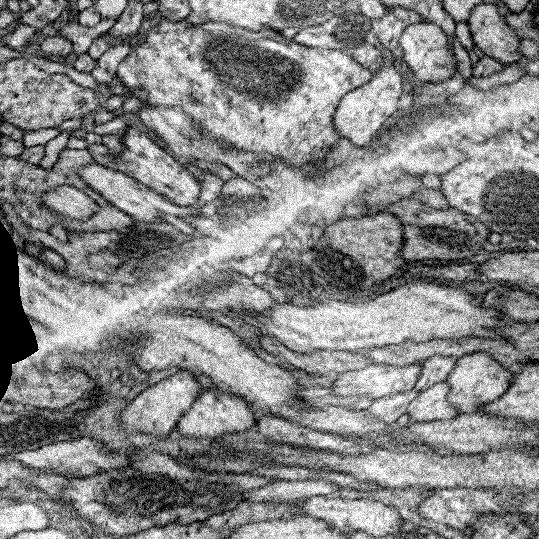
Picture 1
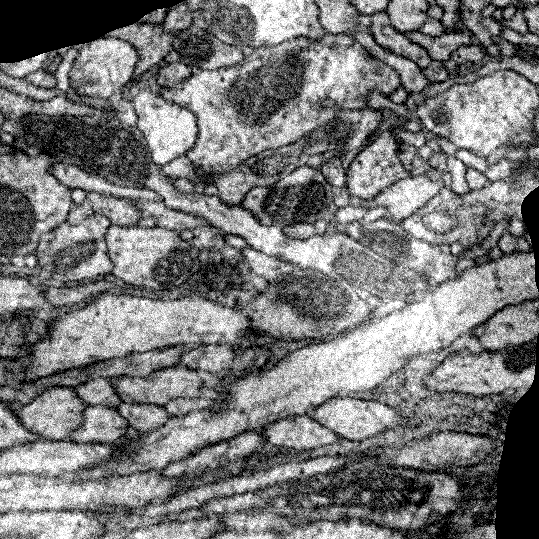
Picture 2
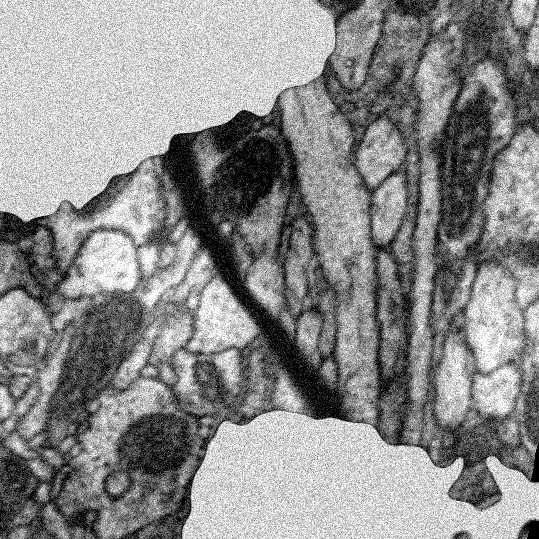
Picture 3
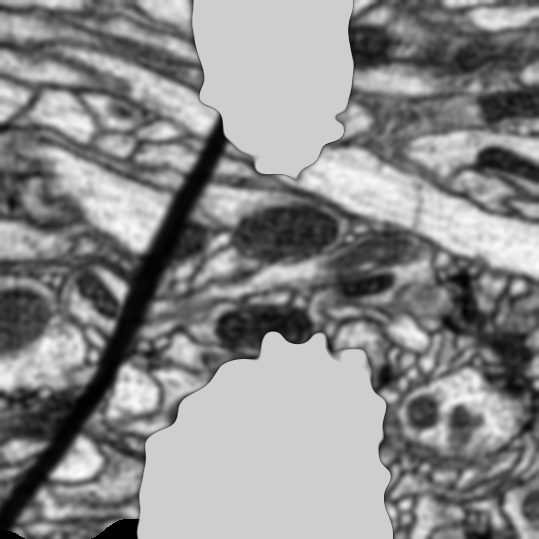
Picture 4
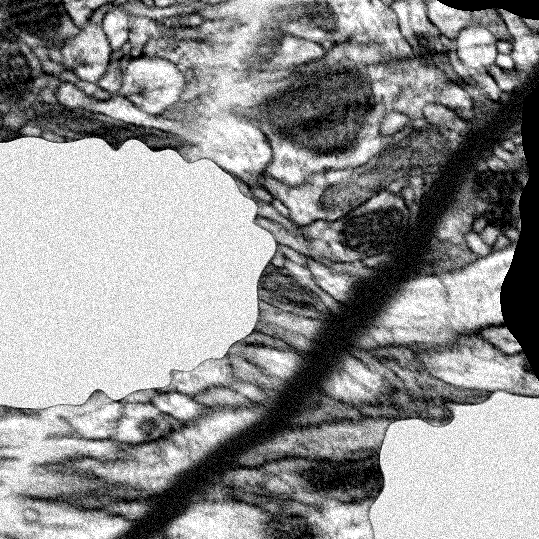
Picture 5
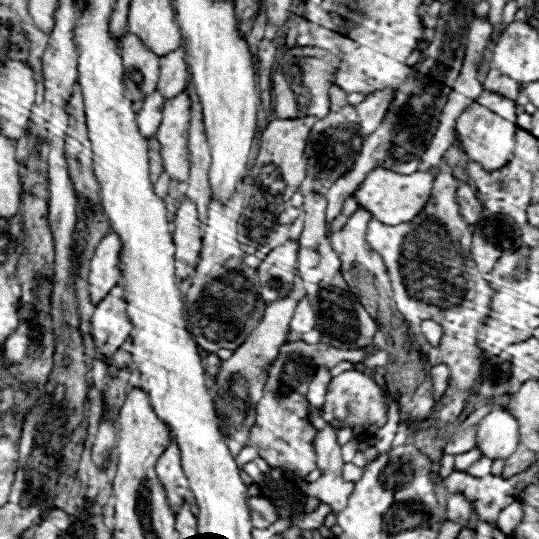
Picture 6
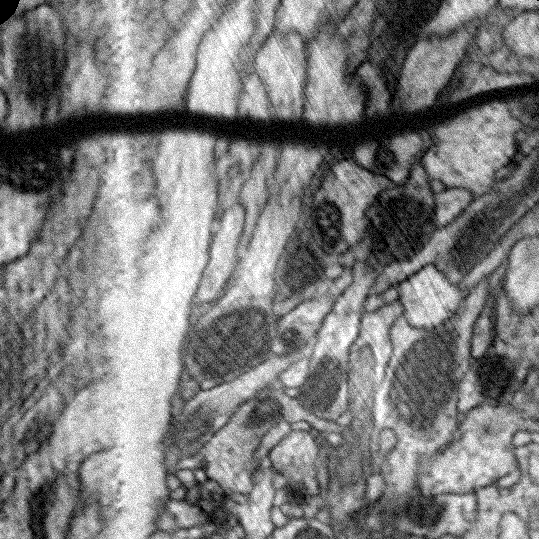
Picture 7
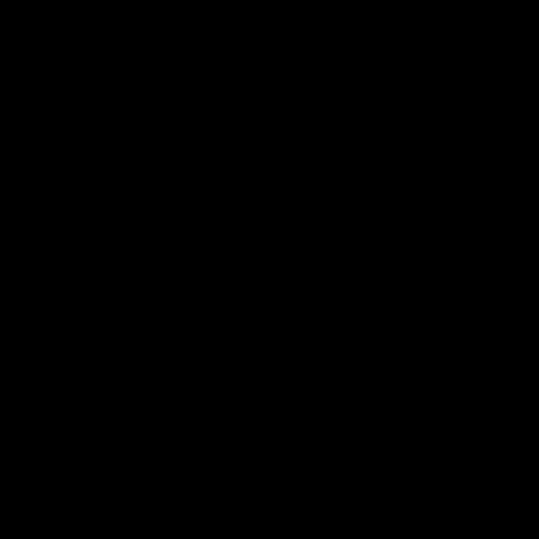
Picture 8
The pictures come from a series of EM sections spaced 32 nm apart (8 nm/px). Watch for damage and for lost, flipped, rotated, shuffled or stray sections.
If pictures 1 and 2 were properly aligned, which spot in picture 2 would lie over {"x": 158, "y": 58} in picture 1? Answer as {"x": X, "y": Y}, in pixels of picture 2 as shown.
{"x": 354, "y": 68}

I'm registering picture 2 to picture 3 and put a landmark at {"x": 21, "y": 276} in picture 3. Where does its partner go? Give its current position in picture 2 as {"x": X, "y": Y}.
{"x": 146, "y": 59}

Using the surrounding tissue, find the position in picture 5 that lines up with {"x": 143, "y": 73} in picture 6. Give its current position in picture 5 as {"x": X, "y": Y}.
{"x": 139, "y": 419}

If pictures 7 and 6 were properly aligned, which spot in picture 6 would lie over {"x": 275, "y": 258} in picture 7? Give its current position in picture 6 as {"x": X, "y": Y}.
{"x": 234, "y": 225}

